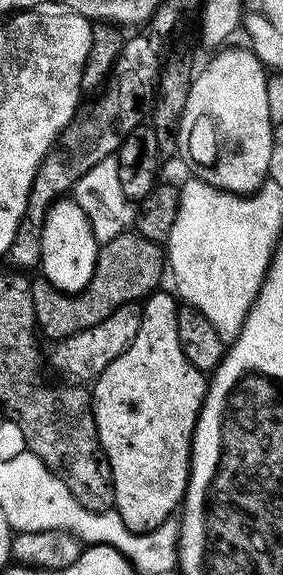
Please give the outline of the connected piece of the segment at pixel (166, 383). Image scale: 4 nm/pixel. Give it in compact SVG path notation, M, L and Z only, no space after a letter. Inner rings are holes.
M156 291L142 302L139 330L133 339L133 343L129 343L129 347L124 353L117 355L117 359L113 359L113 363L109 363L109 367L105 367L102 375L95 378L93 382L95 422L97 423L97 431L101 439L101 447L109 459L111 478L113 479L113 487L115 489L115 504L113 508L116 513L121 515L125 527L129 527L129 531L133 531L134 533L148 533L149 531L153 531L161 523L172 520L174 513L171 512L174 509L176 512L182 506L183 497L187 493L187 480L191 477L191 440L195 434L195 424L199 418L203 401L207 398L207 386L209 384L208 378L203 372L197 367L193 367L193 363L189 363L189 359L185 359L185 355L181 351L181 339L177 339L177 315L181 308L180 302L177 300L174 292L163 292Z

